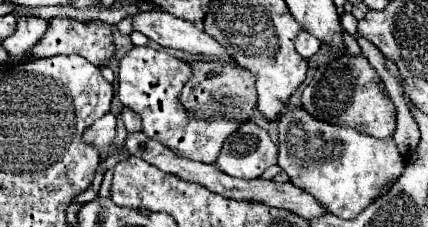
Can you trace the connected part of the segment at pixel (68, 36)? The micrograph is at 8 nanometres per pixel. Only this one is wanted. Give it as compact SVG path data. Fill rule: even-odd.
M52 18L48 22L46 34L40 38L40 44L32 48L32 58L50 58L58 54L80 54L96 66L108 66L114 58L114 40L112 26L106 22L78 22L72 18Z

